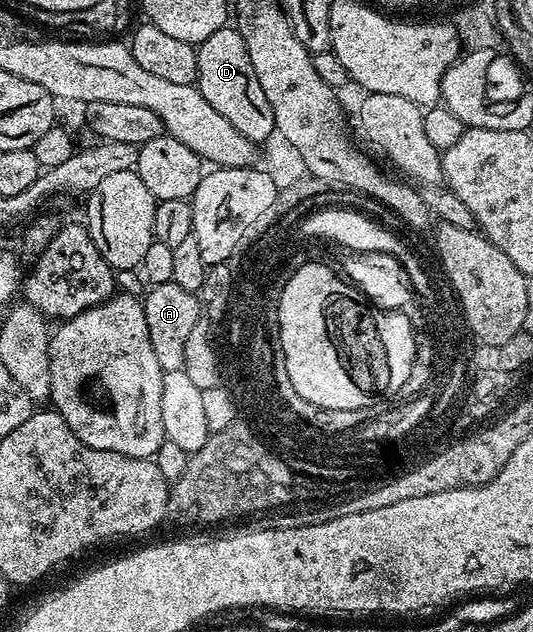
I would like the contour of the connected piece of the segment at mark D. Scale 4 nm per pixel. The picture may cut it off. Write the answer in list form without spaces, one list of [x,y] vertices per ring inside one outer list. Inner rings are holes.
[[[226,27],[215,31],[215,35],[207,35],[207,39],[196,46],[197,62],[197,90],[231,123],[233,127],[243,135],[247,135],[249,141],[254,143],[265,143],[274,136],[277,124],[275,115],[271,111],[271,103],[267,103],[267,95],[263,95],[263,87],[259,87],[259,75],[255,75],[255,67],[251,67],[251,55],[247,55],[247,43],[243,43],[243,35],[235,27]]]

